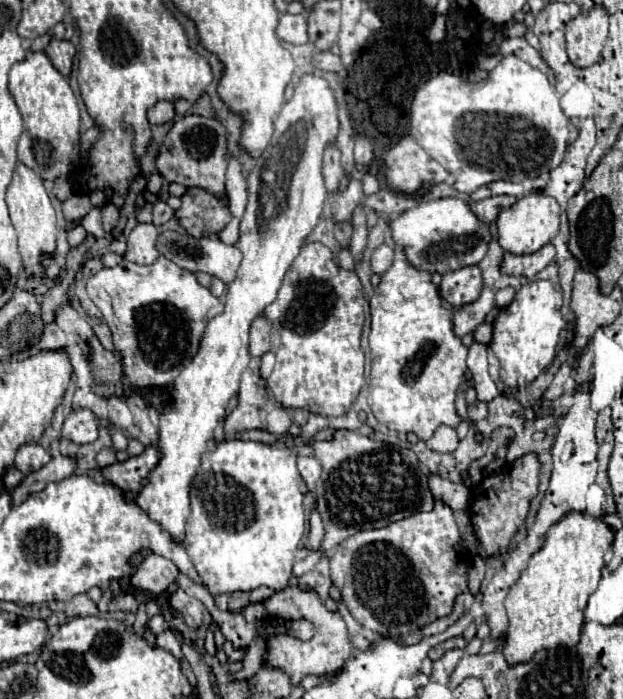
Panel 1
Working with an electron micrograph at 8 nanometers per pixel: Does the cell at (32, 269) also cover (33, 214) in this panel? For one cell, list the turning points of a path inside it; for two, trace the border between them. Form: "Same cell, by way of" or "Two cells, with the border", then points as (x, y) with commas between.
Same cell, by way of (30, 242)

